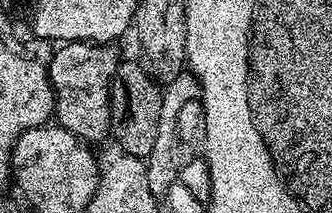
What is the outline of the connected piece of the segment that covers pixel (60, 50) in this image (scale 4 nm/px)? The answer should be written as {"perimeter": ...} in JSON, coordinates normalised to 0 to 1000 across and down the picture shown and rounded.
{"perimeter":[[[187,197],[148,272],[148,371],[160,399],[160,526],[169,587],[253,667],[289,676],[334,629],[328,408],[352,347],[355,221],[277,197]]]}

